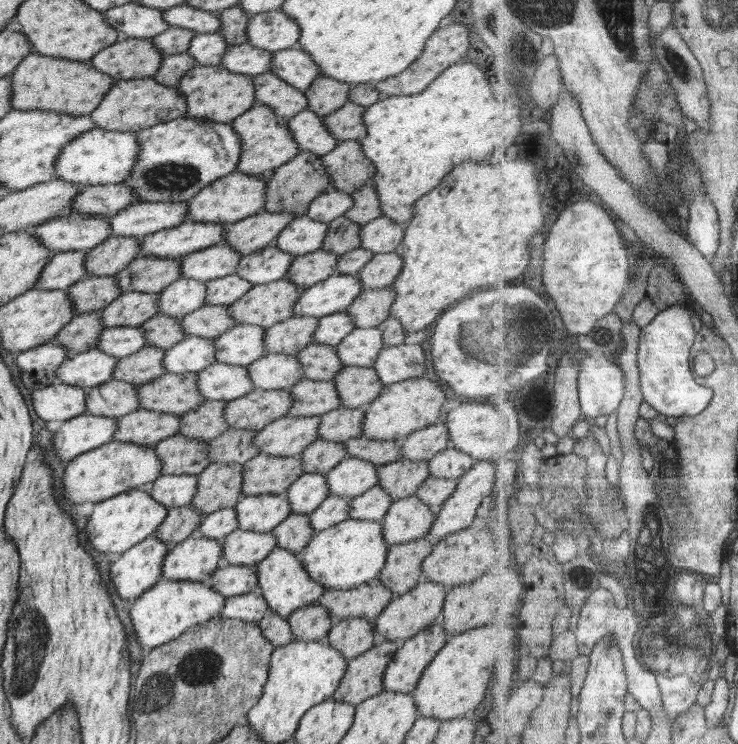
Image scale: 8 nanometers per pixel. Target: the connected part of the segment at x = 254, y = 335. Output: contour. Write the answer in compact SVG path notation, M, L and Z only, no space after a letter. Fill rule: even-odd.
M236 324L214 341L215 360L224 364L247 367L266 354L265 330L255 324Z

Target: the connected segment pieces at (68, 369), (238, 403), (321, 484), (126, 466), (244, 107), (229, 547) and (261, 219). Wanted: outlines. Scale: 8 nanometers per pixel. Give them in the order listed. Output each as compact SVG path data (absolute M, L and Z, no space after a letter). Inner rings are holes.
M97 348L68 357L56 370L62 383L82 386L85 390L112 380L118 358Z
M254 388L244 396L227 401L223 417L230 429L259 431L273 420L286 416L291 406L292 397L288 389Z
M304 473L286 490L291 513L309 514L330 494L326 475Z
M112 440L73 458L64 468L62 496L70 504L100 502L130 489L148 488L160 476L162 463L154 447Z
M220 64L214 66L192 67L179 80L177 89L185 96L189 118L202 119L215 123L231 123L237 116L250 110L255 104L253 77L246 74L230 72Z
M236 529L221 540L222 562L232 566L257 565L276 547L276 537L268 532Z
M263 210L256 215L224 225L222 244L231 246L239 254L247 255L274 244L278 234L296 218L289 212L274 213Z

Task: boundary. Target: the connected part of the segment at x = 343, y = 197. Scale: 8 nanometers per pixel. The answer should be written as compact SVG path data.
M331 189L310 204L306 216L317 222L330 223L348 212L352 204L352 196Z

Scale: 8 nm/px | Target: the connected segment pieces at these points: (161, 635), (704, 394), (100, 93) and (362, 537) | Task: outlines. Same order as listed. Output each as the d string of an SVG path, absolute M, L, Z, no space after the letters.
M161 579L132 601L129 613L136 640L146 652L162 646L193 625L200 625L219 616L225 600L225 596L212 590L207 582Z
M676 305L643 328L639 359L645 397L649 404L665 415L695 417L704 413L715 399L714 388L698 382L694 371L693 350L699 337L694 323L696 314L688 306Z
M36 52L25 56L9 74L9 79L12 109L53 110L70 116L91 114L115 84L109 74L96 70L89 61L54 58Z
M348 518L315 533L298 557L310 578L326 589L358 588L361 584L377 578L384 566L388 546L382 529L382 520L362 521Z

